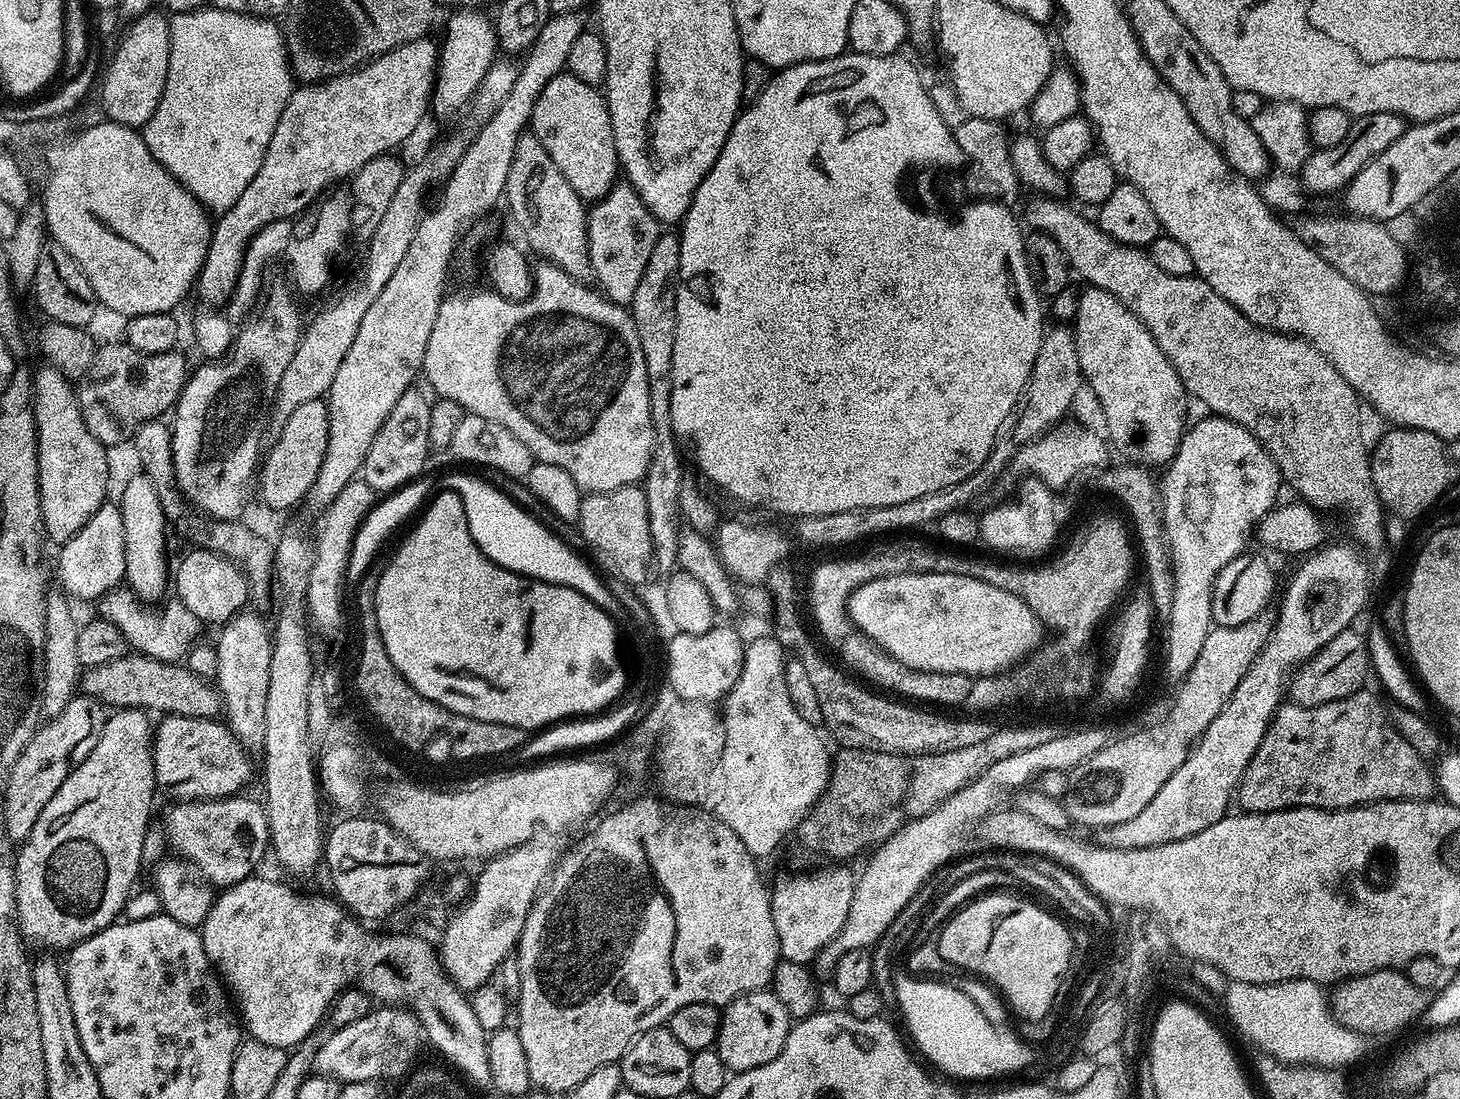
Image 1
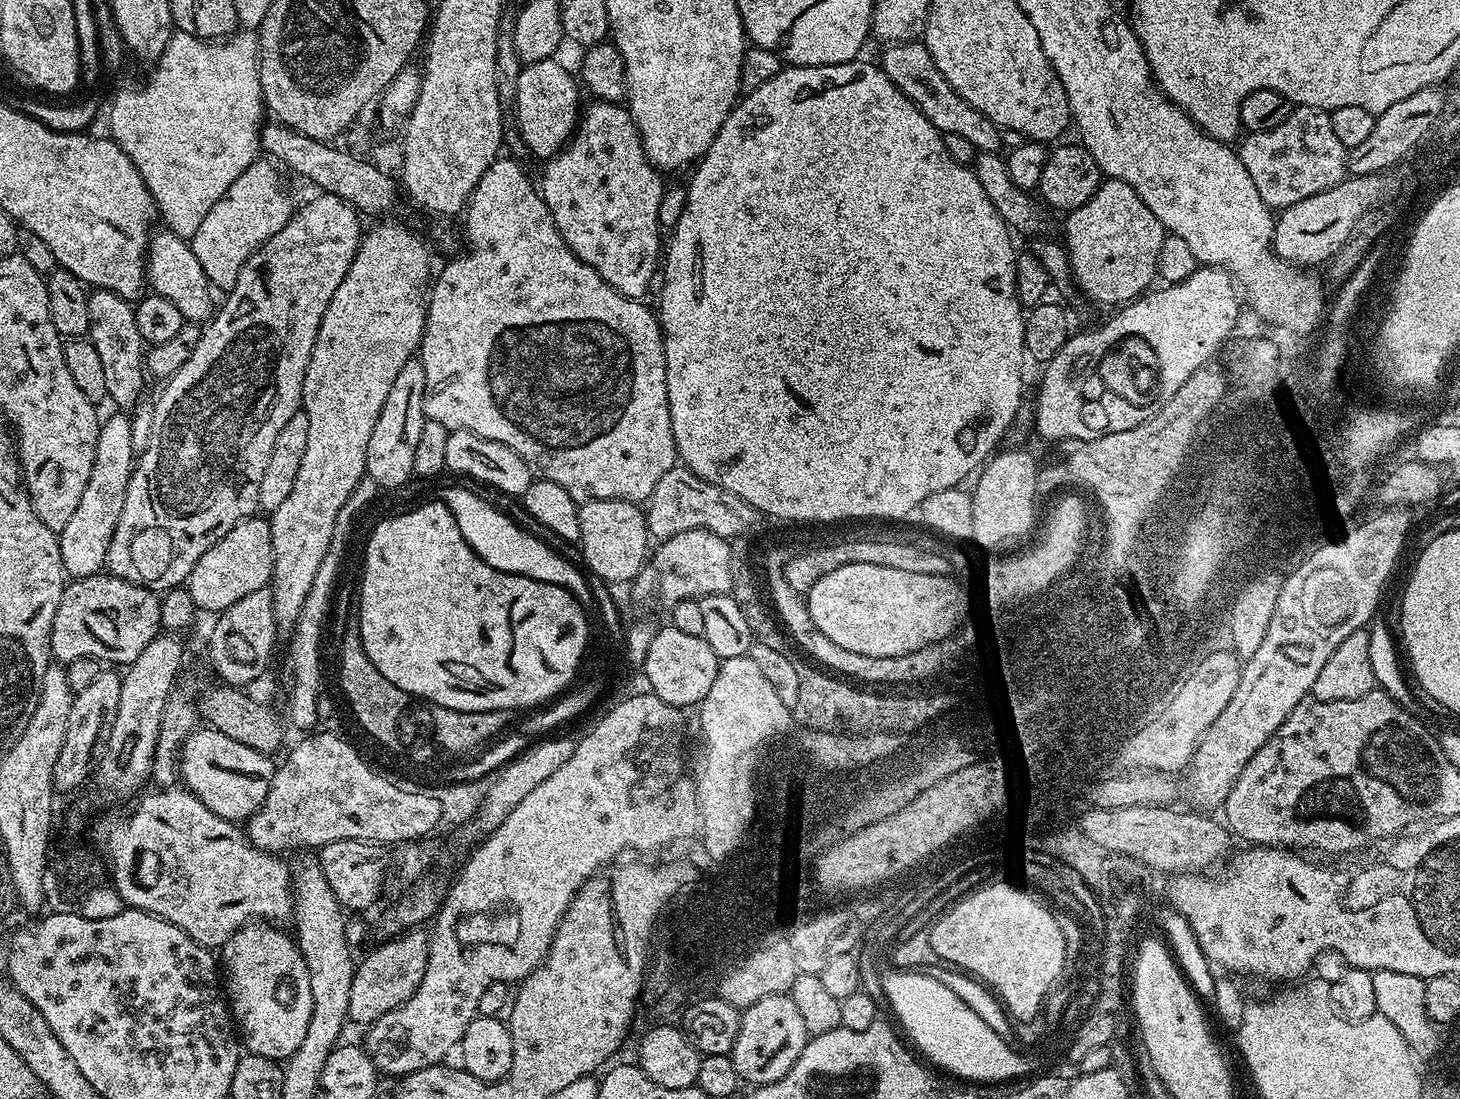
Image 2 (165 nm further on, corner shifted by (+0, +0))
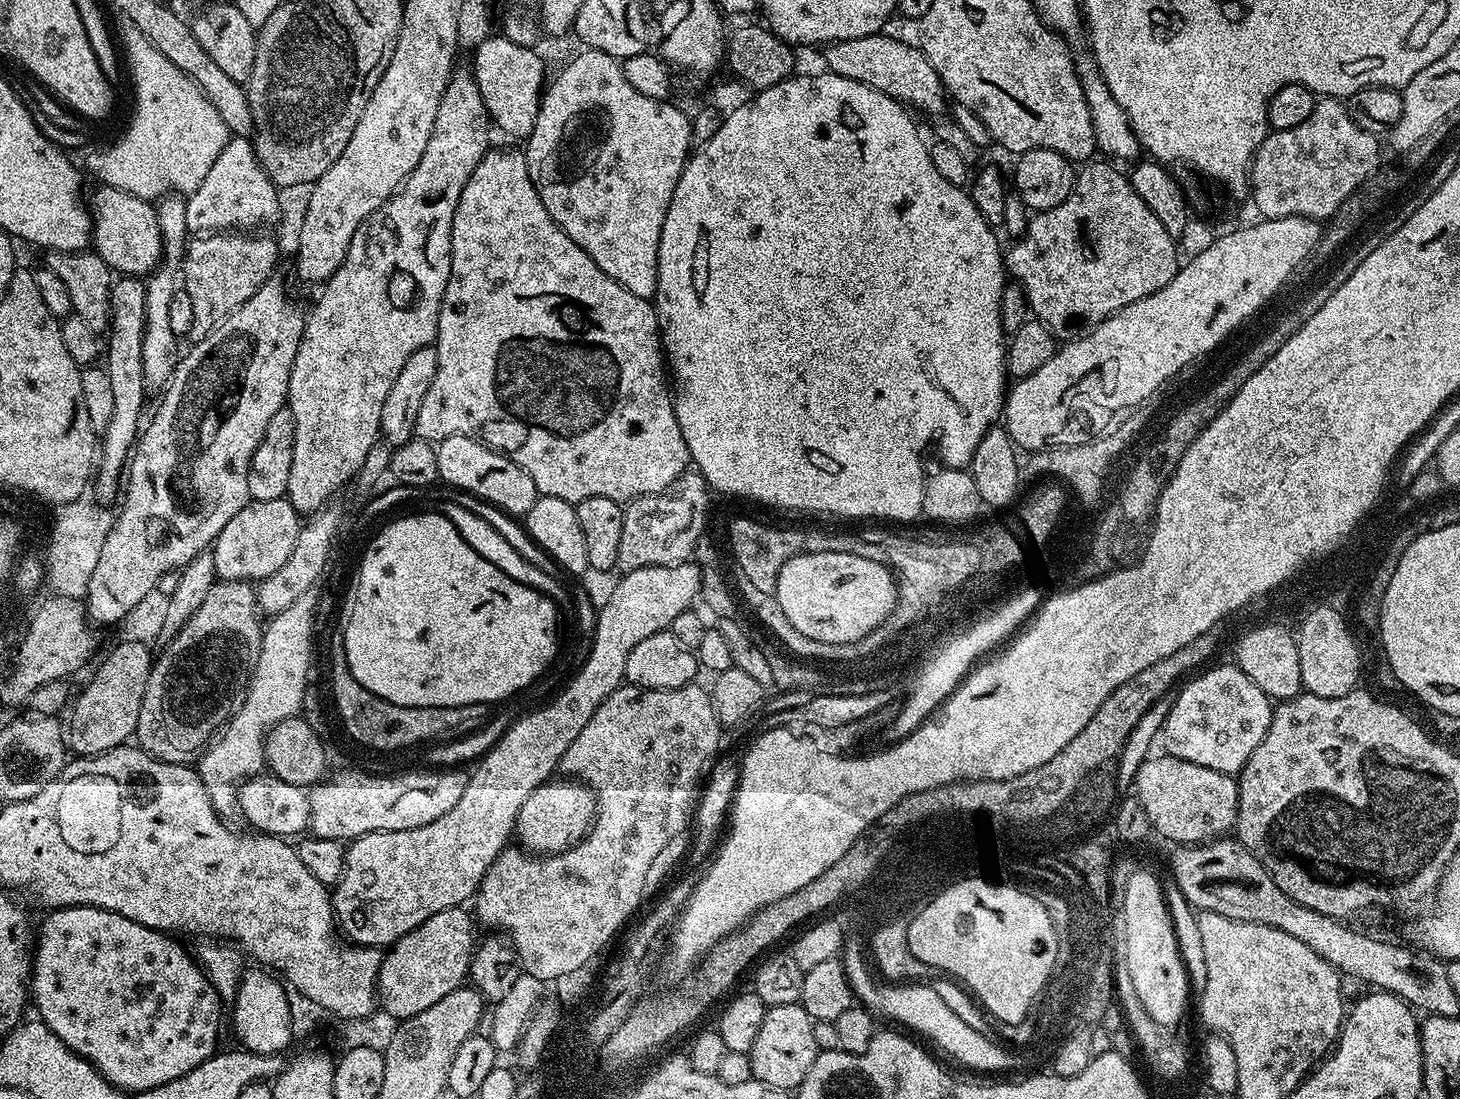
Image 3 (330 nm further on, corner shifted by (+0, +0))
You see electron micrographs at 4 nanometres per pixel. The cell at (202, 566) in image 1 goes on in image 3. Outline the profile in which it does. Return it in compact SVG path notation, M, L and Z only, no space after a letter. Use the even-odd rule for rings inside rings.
M286 498L249 499L248 504L242 506L242 510L238 510L238 514L226 522L226 526L222 526L222 534L218 534L216 543L210 549L217 577L249 582L265 580L285 564L286 558L290 558L290 550L294 550L294 542L298 542L301 527L301 513L296 512Z

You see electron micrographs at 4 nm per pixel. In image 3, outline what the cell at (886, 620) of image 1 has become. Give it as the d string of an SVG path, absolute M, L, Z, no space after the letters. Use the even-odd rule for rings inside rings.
M802 554L780 567L774 595L798 634L819 642L857 643L866 640L895 609L897 579L887 566L858 554Z

